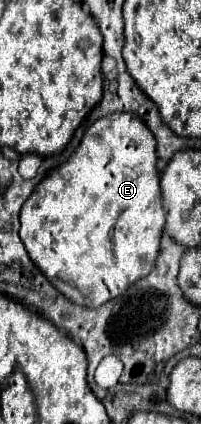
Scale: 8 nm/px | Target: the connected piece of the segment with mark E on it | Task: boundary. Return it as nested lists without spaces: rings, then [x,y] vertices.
[[[112,113],[90,125],[76,153],[38,183],[34,193],[24,201],[20,211],[20,239],[32,263],[72,303],[100,307],[154,269],[166,221],[156,161],[154,135],[146,129],[146,123],[134,117],[134,113]]]

